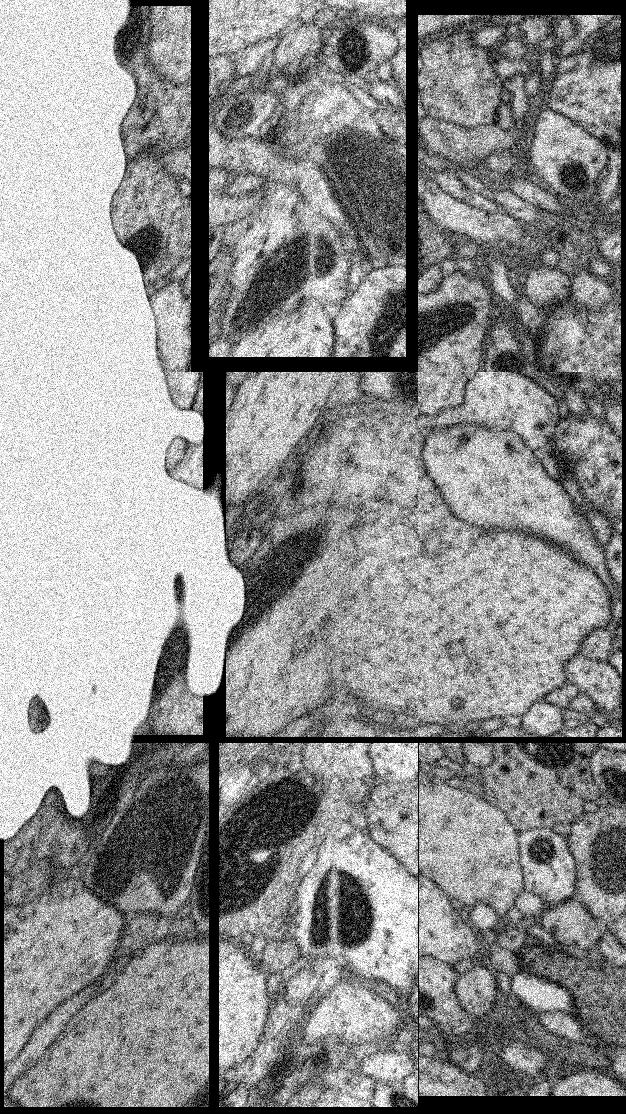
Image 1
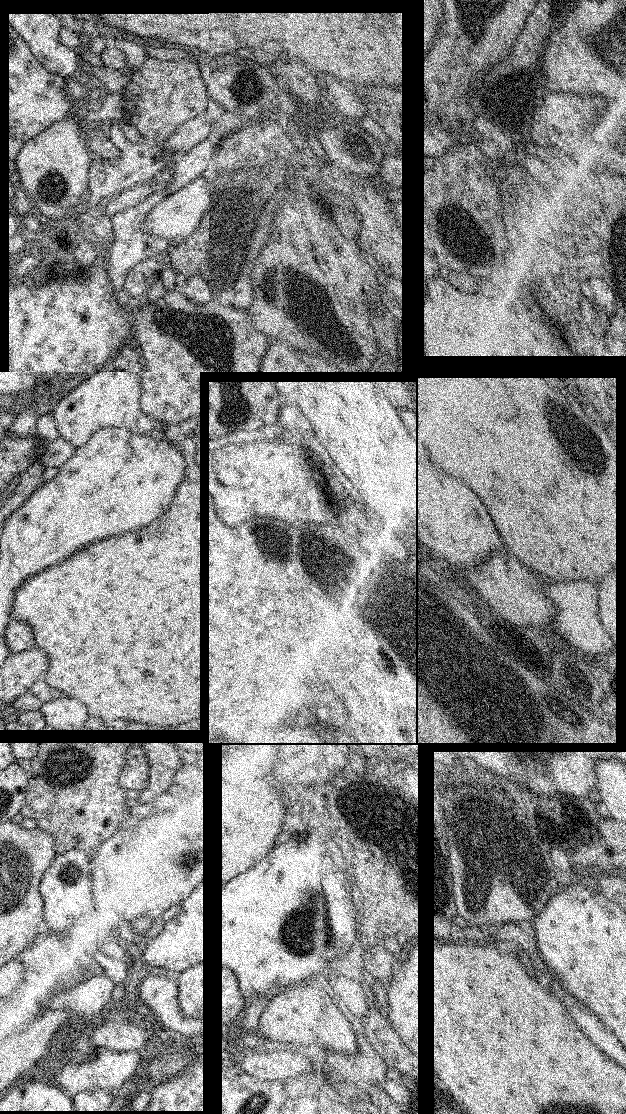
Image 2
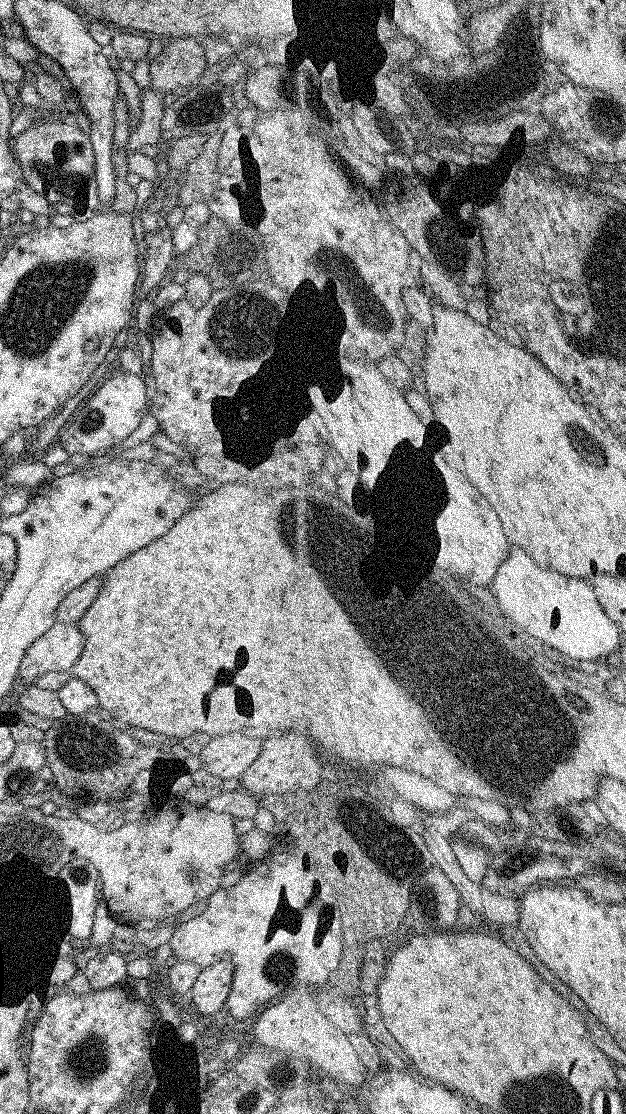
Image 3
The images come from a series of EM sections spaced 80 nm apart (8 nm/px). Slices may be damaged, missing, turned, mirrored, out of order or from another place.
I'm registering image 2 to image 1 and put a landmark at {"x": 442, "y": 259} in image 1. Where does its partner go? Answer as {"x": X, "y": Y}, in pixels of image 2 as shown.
{"x": 181, "y": 265}

